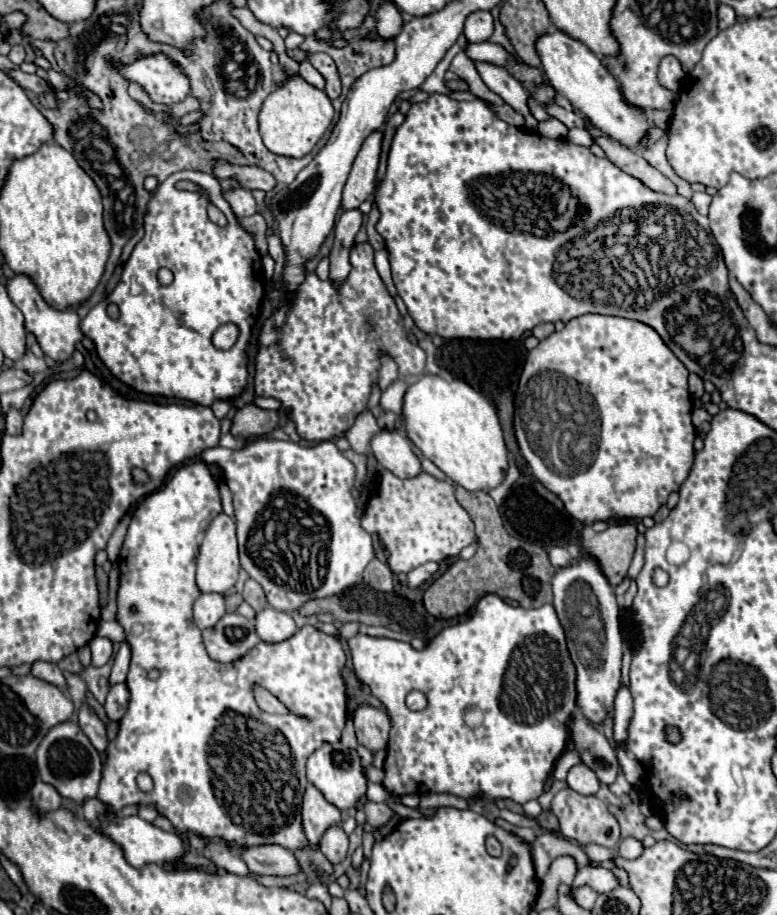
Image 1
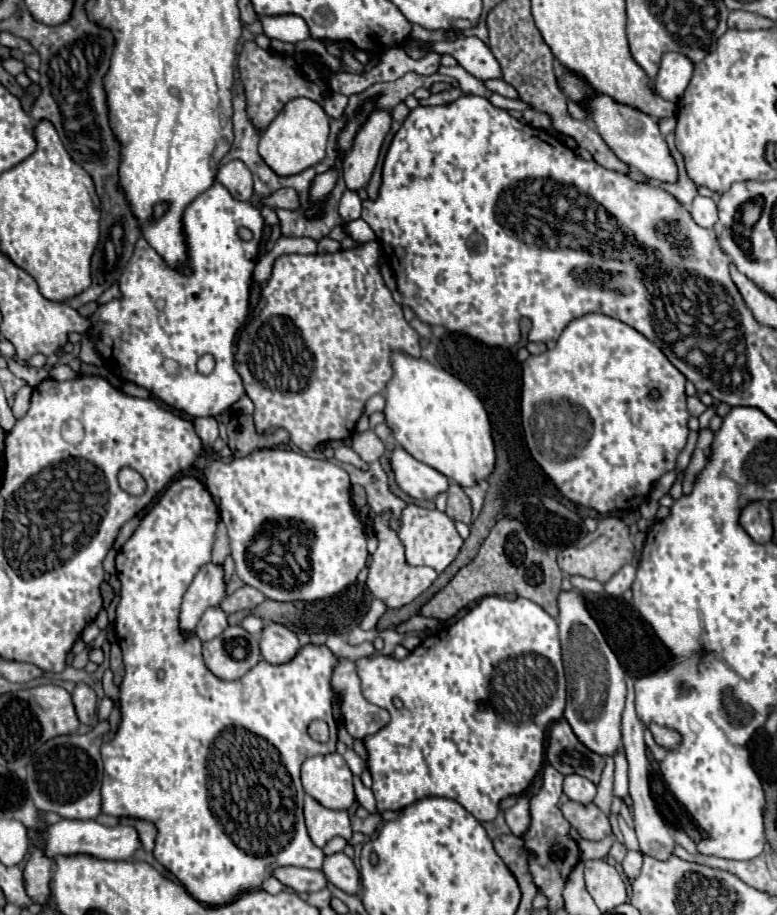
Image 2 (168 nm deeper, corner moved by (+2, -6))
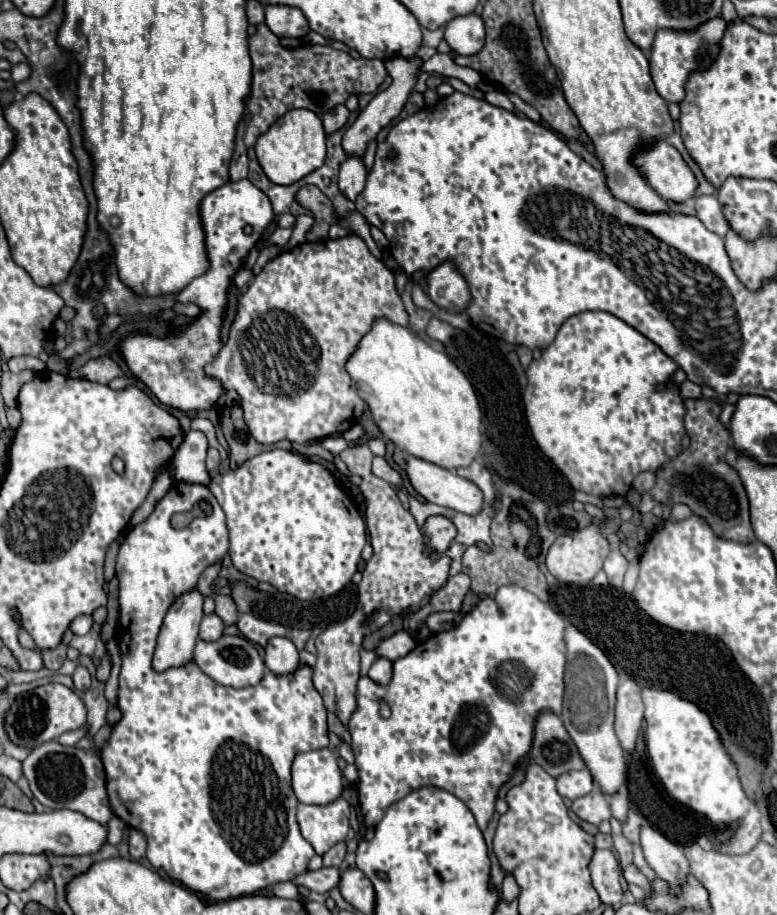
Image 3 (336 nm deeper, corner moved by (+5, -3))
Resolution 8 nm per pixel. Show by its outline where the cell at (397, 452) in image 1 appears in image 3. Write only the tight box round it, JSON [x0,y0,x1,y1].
[405,456,483,514]

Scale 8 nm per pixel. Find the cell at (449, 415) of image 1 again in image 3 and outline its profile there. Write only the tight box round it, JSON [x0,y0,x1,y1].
[347,318,481,470]

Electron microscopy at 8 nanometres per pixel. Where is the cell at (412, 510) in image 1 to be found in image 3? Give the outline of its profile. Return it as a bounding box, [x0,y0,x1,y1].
[421,516,457,554]

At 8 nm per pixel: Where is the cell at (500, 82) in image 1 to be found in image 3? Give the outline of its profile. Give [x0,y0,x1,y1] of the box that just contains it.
[445,14,483,56]

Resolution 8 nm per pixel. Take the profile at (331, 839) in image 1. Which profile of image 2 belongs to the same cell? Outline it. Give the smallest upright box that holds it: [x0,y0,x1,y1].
[322,853,360,895]

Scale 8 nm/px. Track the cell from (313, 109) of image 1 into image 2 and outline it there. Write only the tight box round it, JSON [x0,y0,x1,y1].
[260,99,328,177]

